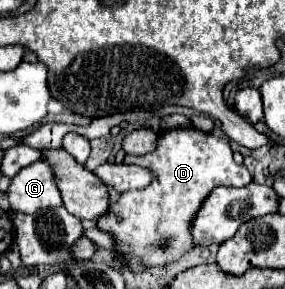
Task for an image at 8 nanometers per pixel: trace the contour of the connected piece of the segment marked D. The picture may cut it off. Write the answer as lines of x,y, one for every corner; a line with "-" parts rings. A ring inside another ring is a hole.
194,127
162,131
156,151
142,157
128,155
126,163
150,167
156,173
156,179
152,187
122,193
118,203
112,205
110,215
106,215
106,219
98,219
98,227
114,235
118,241
118,257
126,261
132,271
162,267
180,259
190,251
186,247
186,227
190,227
190,215
198,211
198,203
206,199
208,191
220,185
242,187
252,181
248,169
234,163
232,149
226,139

